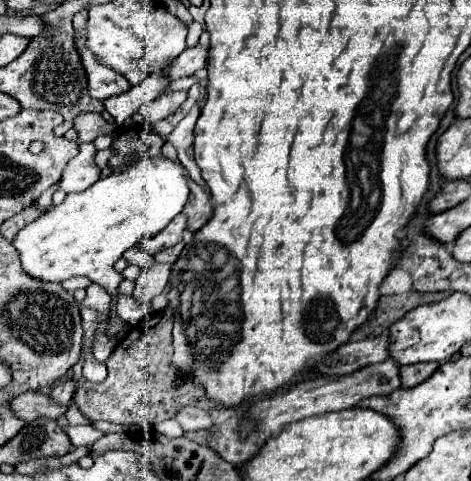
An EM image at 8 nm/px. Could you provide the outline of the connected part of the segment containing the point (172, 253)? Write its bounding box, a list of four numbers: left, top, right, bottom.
[154,241,184,263]

